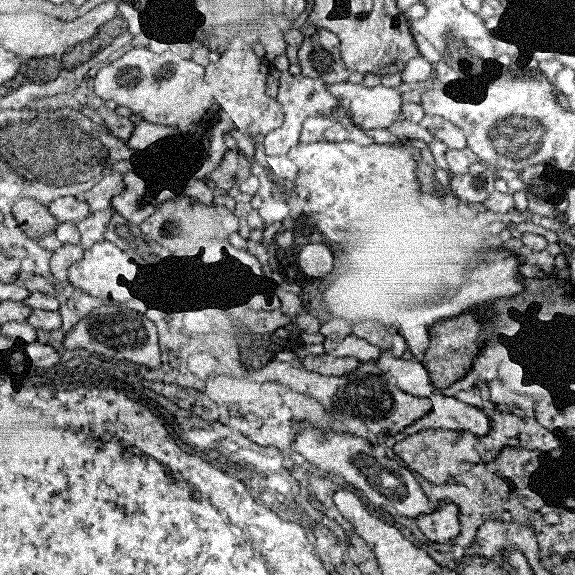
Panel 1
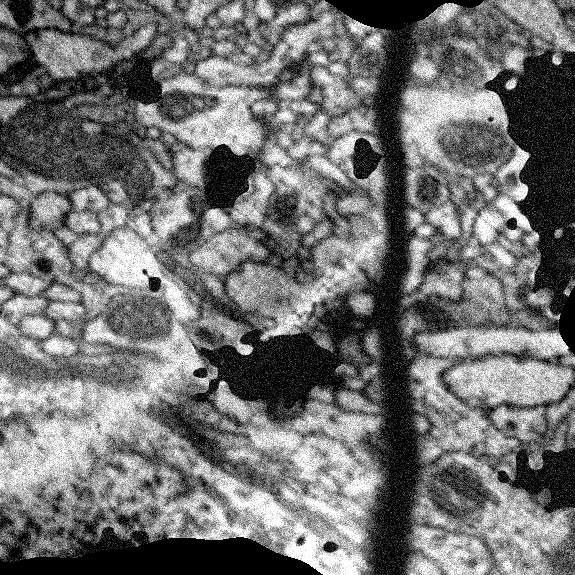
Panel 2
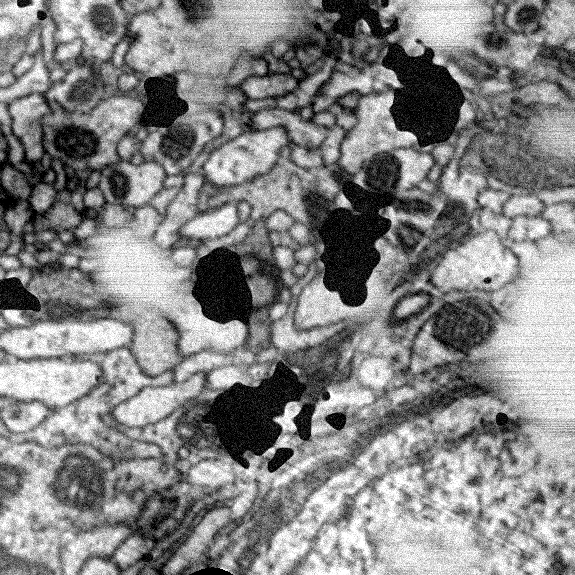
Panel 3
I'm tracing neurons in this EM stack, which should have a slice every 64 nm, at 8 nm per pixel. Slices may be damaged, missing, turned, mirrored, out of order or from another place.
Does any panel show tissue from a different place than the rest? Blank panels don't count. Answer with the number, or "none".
none

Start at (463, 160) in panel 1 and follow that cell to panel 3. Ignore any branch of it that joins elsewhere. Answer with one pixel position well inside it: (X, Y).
(129, 146)

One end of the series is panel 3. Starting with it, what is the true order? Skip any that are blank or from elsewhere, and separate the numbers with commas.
3, 2, 1

